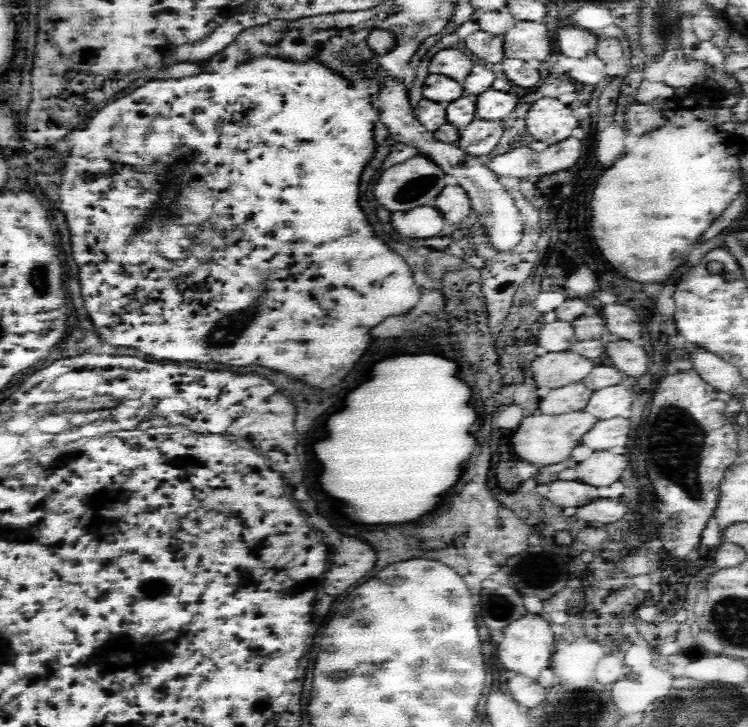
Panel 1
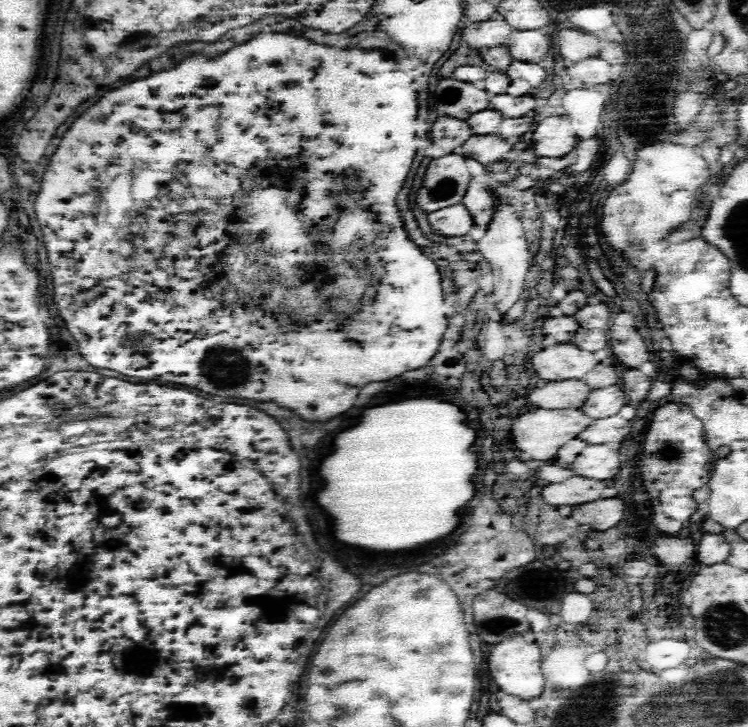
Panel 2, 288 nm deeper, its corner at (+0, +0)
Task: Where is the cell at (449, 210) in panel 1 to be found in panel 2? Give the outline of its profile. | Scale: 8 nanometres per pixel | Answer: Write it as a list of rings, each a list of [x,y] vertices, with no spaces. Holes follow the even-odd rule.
[[[508,160],[486,166],[484,170],[486,174],[470,180],[470,188],[462,200],[468,212],[476,218],[474,226],[488,226],[496,220],[496,212],[502,200],[498,188],[510,190],[514,180],[518,178],[518,172],[510,172]]]

